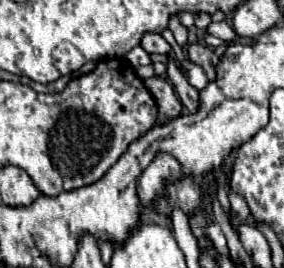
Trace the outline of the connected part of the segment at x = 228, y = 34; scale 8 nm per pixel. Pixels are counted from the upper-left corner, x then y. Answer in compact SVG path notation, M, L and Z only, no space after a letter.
M225 21L211 22L206 31L224 41L232 42L236 38L236 34L232 27Z

